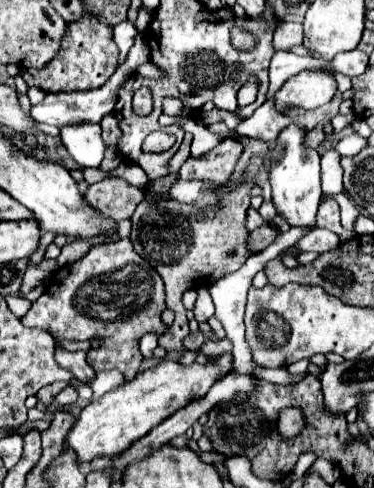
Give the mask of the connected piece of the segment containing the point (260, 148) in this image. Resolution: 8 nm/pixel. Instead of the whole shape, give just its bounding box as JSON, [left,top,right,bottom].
[231,136,269,182]

